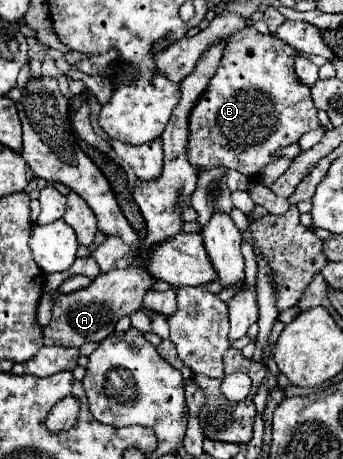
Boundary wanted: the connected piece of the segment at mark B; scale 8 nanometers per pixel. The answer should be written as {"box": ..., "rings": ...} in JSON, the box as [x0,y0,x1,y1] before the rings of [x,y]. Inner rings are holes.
{"box":[189,26,323,176],"rings":[[[245,26],[243,30],[229,36],[217,74],[211,78],[207,92],[195,104],[189,118],[189,162],[199,170],[225,166],[239,170],[245,176],[257,176],[265,164],[277,160],[275,152],[281,146],[295,144],[305,132],[323,128],[317,118],[317,108],[309,96],[309,86],[303,84],[295,74],[297,56],[299,52],[295,48],[281,42],[273,34],[259,34],[253,26]]]}

